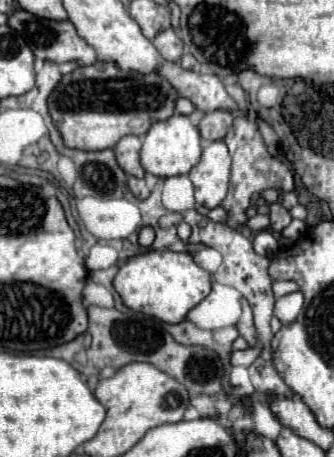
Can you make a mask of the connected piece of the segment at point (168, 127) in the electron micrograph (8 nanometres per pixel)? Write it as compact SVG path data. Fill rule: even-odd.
M173 114L167 120L153 122L149 132L143 136L141 164L149 174L155 174L159 178L189 174L189 170L199 162L199 158L201 158L201 136L197 126L191 124L189 116Z

